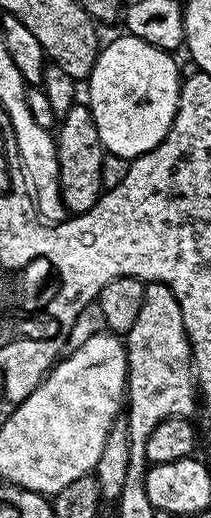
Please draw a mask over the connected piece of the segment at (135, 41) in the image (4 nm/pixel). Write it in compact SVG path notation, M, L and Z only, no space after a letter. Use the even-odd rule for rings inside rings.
M122 34L116 40L111 40L102 45L99 57L93 66L87 92L91 95L89 107L92 112L93 122L96 123L100 142L110 155L123 156L128 162L137 156L144 156L165 138L170 130L173 118L179 109L179 90L181 87L181 75L175 65L176 57L172 53L145 42L141 38L130 34Z

